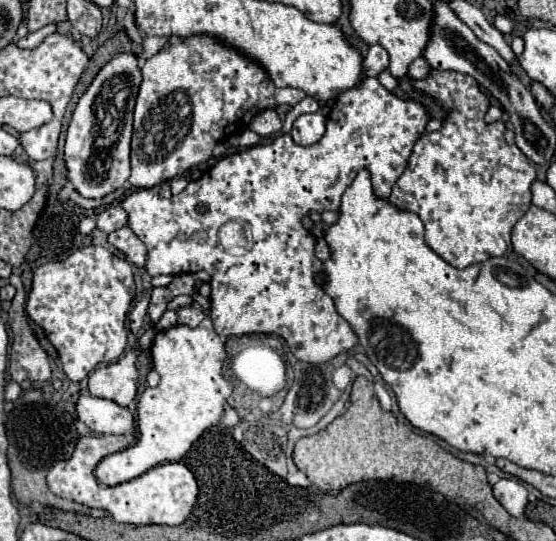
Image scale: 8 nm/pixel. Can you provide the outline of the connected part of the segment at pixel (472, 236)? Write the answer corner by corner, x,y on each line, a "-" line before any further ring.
436,71
424,81
412,81
412,85
424,93
436,97
440,105
450,111
444,127
434,133
426,133
414,145
412,157
406,171
394,183
392,195
388,197
400,209
414,211
420,215
426,227
426,243
452,267
466,269
474,263
482,263
490,257
500,257
510,247
510,231
524,217
532,203
532,183
536,181
536,169
532,161
516,147
504,141
504,123
484,123
488,109
488,97
478,89
478,83
456,71

